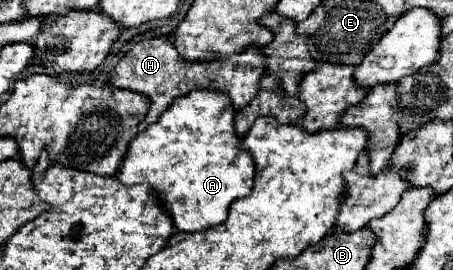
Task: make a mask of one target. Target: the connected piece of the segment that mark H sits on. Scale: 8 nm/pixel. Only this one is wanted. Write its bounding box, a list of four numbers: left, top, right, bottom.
[109,37,265,125]

